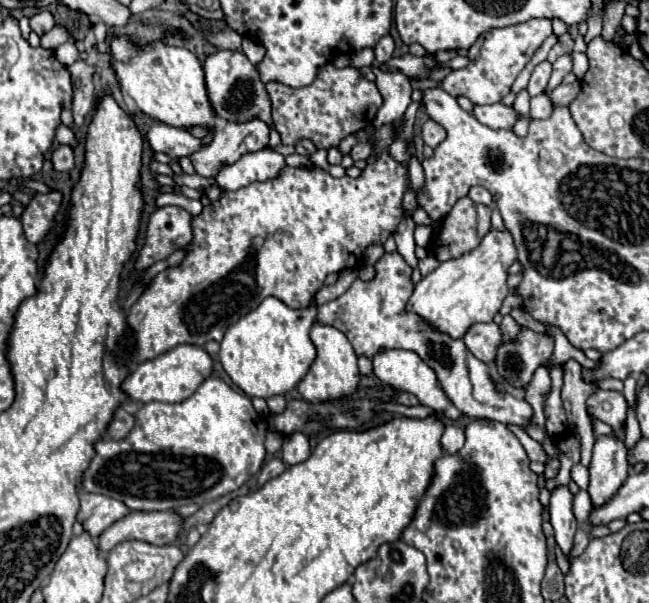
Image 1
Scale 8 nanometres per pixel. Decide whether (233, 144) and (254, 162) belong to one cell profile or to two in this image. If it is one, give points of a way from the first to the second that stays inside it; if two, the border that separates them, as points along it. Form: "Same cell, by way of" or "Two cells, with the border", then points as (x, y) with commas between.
Two cells, with the border (214, 178), (224, 165), (233, 165), (242, 155), (269, 148)

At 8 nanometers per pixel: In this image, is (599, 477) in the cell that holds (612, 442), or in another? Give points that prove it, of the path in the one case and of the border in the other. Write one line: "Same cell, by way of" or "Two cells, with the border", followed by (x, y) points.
Same cell, by way of (603, 460)

